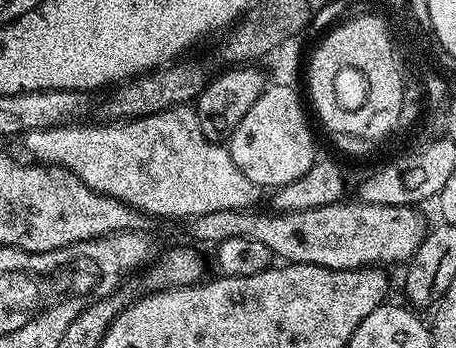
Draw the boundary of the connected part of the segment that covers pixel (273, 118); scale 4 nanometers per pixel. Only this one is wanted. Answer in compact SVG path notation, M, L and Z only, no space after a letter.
M271 84L264 88L261 98L253 102L253 110L241 118L237 130L229 138L231 157L237 162L237 170L264 190L297 182L297 178L301 178L317 159L315 140L311 137L311 128L307 125L307 116L297 93L289 86Z

